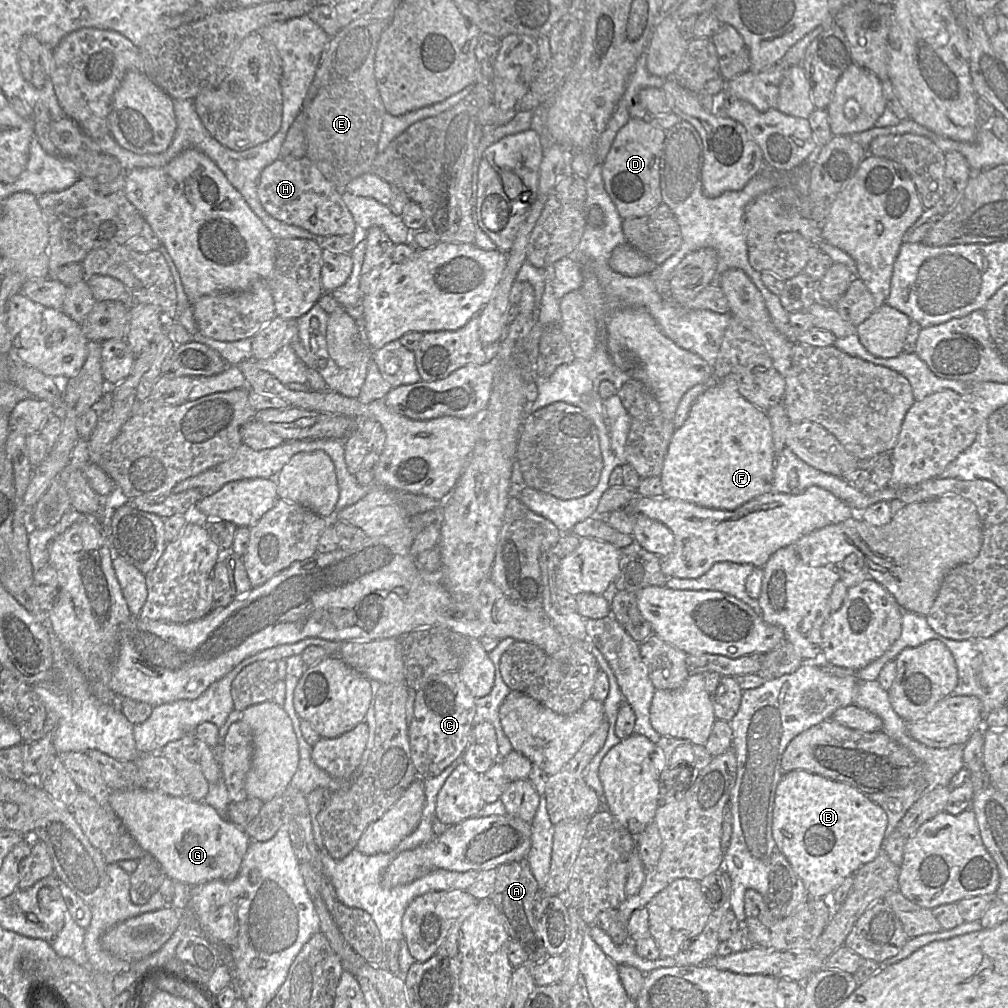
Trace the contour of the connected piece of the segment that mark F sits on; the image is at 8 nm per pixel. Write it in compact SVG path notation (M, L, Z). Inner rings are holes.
M714 380L708 389L702 393L692 404L688 418L685 423L674 431L667 453L665 455L663 468L660 477L664 496L691 502L701 507L733 511L745 503L774 491L773 478L775 467L775 451L772 440L772 428L770 420L765 411L755 407L748 402L738 391L732 380Z

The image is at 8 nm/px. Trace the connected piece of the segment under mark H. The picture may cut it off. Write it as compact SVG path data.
M306 157L293 160L278 158L265 167L258 181L257 195L271 217L305 229L317 237L361 233L341 198L340 190Z

